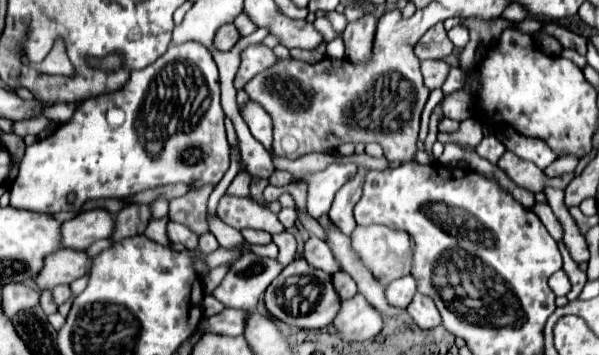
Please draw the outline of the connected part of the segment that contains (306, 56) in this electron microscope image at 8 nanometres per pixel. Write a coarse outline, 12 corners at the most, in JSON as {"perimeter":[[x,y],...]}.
{"perimeter":[[326,42],[314,50],[292,48],[296,60],[320,62],[326,56]]}

